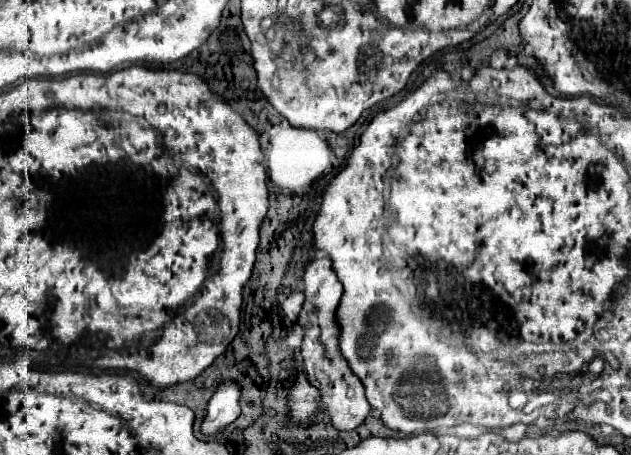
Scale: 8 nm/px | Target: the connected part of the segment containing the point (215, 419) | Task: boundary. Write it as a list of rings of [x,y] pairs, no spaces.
[[[226,380],[226,382],[218,384],[214,396],[208,402],[208,414],[202,424],[204,436],[218,434],[220,430],[230,426],[240,416],[238,398],[240,398],[240,384],[238,382]]]

